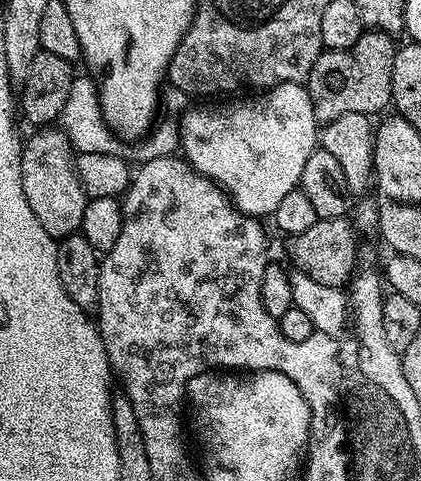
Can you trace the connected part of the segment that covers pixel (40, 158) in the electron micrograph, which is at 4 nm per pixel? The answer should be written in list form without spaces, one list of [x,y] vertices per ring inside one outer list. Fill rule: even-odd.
[[[37,128],[21,147],[21,179],[27,204],[35,212],[35,220],[43,224],[43,232],[60,240],[80,231],[87,199],[83,184],[79,184],[75,151],[68,136],[60,128]]]

